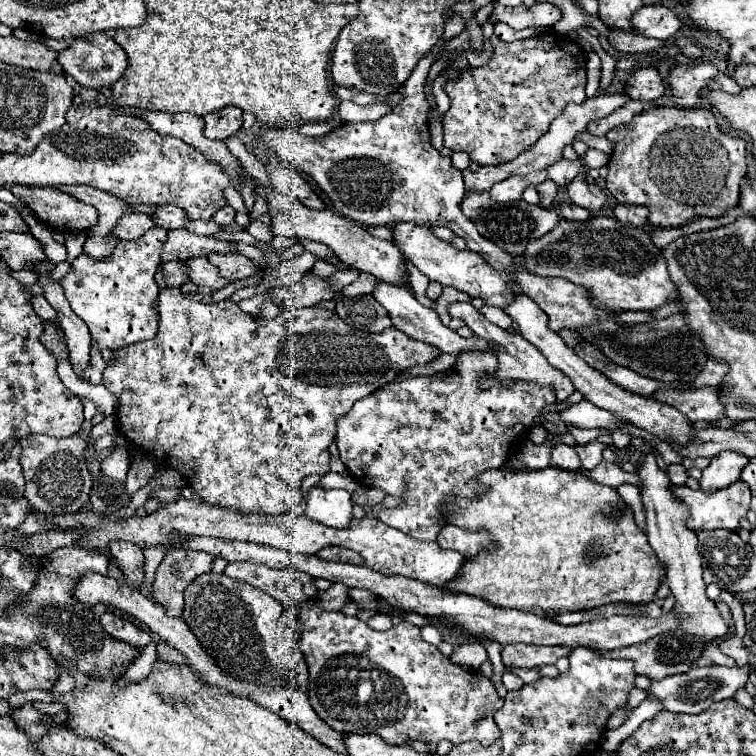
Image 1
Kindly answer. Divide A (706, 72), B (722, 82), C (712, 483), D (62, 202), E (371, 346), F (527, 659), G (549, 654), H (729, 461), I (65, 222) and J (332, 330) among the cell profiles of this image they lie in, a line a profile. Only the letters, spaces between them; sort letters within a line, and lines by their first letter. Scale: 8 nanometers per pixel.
A
B
C H
D I
E J
F G

